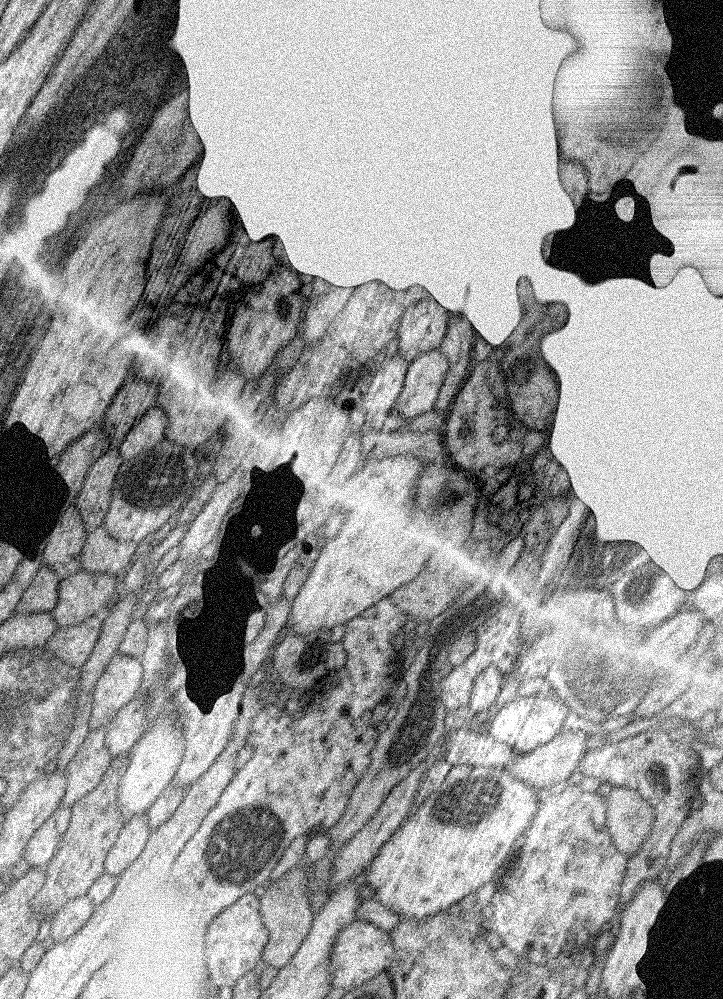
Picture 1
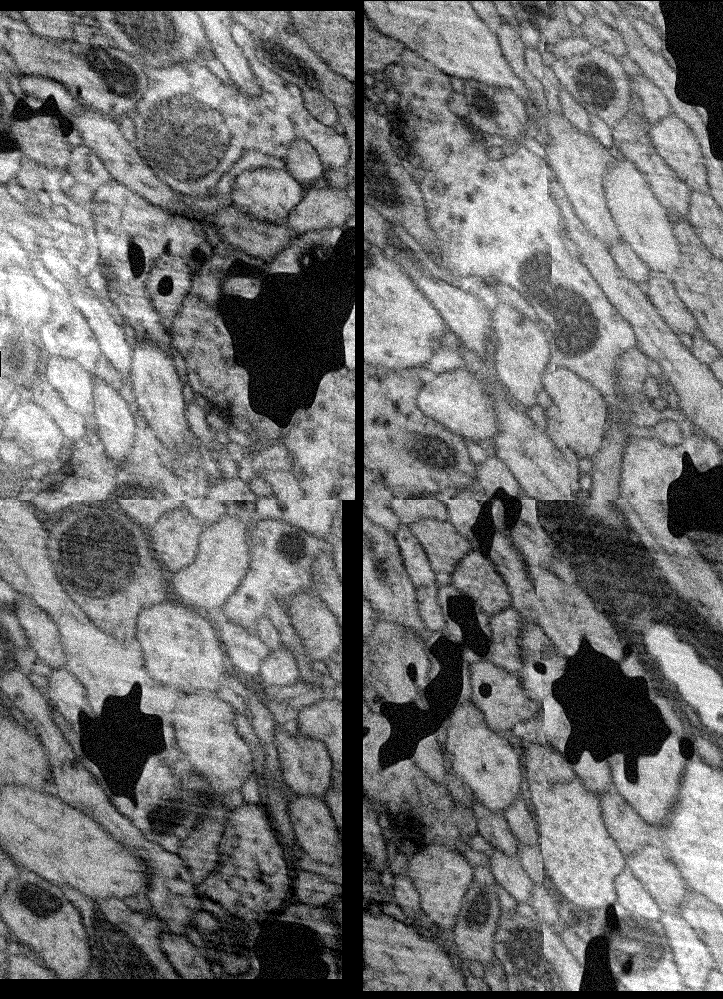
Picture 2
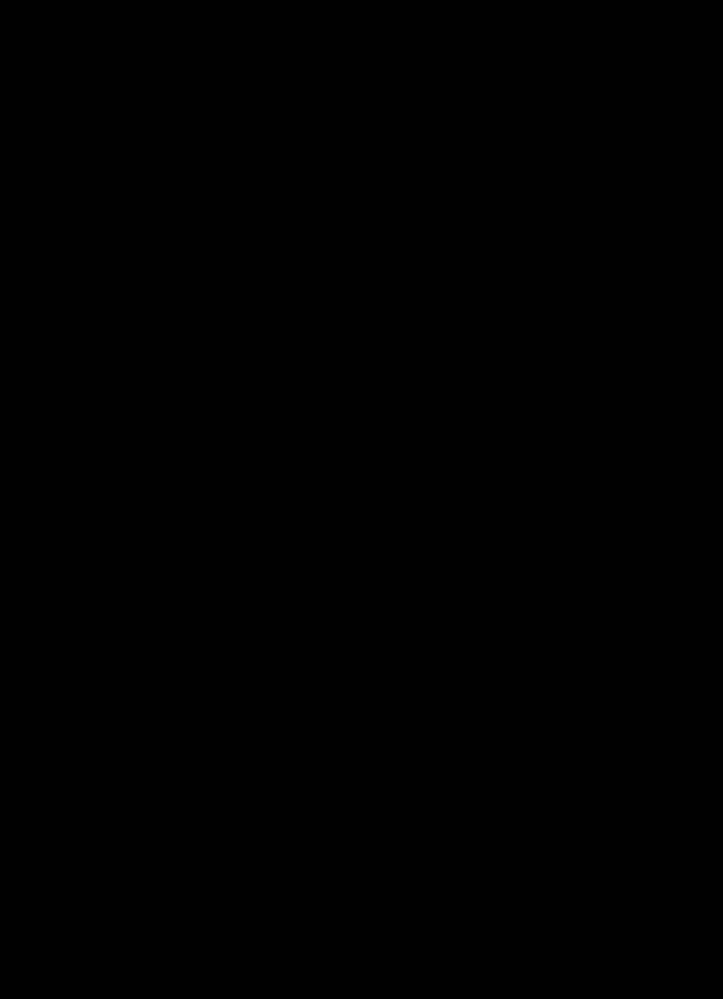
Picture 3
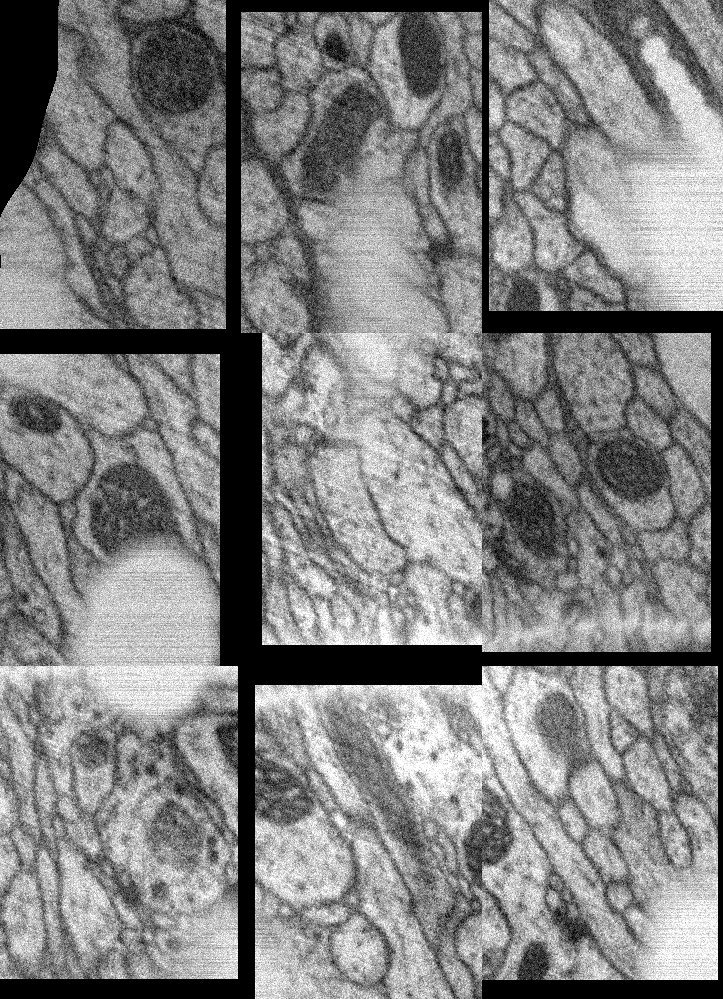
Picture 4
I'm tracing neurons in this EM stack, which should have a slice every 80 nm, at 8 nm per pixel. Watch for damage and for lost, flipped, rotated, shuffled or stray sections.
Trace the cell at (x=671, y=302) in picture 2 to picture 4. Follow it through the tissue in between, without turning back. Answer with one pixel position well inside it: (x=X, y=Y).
(x=600, y=849)

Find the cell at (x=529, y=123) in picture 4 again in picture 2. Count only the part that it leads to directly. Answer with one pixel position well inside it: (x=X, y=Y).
(x=473, y=577)

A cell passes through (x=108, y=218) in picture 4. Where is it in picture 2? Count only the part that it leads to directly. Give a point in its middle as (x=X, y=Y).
(x=65, y=694)

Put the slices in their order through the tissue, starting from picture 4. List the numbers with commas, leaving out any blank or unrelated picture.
4, 1, 2

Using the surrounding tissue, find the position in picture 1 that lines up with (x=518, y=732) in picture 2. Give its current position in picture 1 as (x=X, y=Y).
(x=230, y=286)

